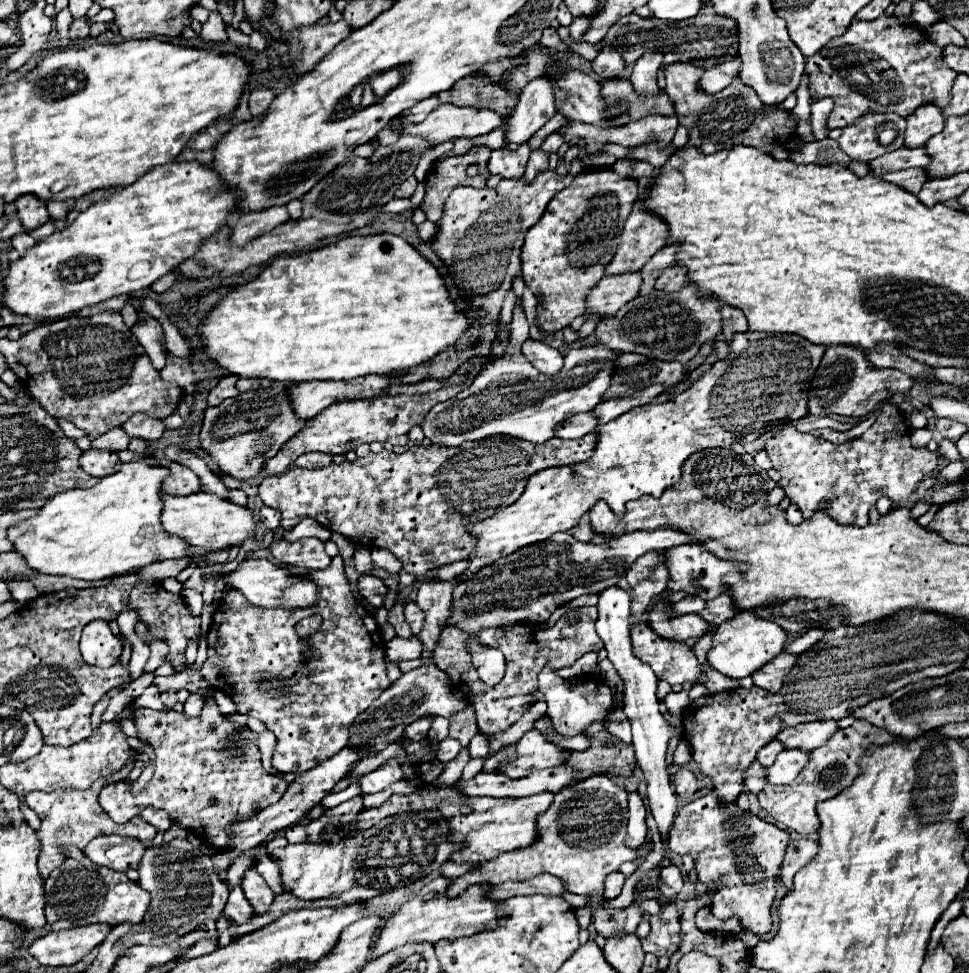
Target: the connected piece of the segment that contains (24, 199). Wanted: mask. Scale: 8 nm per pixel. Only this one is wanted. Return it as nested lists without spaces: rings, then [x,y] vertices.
[[[19,196],[19,200],[15,200],[17,204],[17,216],[21,220],[21,224],[25,226],[25,230],[33,230],[41,224],[45,224],[49,220],[45,202],[39,200],[37,196]]]

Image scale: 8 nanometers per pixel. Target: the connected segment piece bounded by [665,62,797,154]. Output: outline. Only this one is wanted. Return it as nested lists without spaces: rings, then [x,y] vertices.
[[[675,62],[665,66],[665,94],[675,104],[675,114],[679,124],[689,132],[689,146],[699,148],[705,154],[715,154],[719,150],[731,148],[735,144],[753,146],[771,154],[775,146],[783,146],[789,142],[789,136],[797,132],[797,116],[791,110],[781,106],[767,106],[755,96],[753,88],[747,88],[743,80],[735,78],[727,88],[717,94],[707,94],[699,88],[699,78],[703,76],[703,68],[693,64]]]

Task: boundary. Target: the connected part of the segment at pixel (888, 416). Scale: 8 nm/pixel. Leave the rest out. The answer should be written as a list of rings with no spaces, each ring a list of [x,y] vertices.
[[[887,404],[887,412],[883,410],[875,424],[861,436],[853,438],[845,444],[833,444],[823,436],[803,434],[795,430],[791,424],[779,430],[775,436],[771,436],[765,444],[765,450],[769,454],[769,460],[773,468],[781,474],[781,480],[777,486],[785,492],[785,498],[791,500],[791,504],[797,504],[803,512],[803,518],[811,518],[823,500],[829,502],[829,508],[825,512],[835,518],[839,524],[855,524],[855,526],[867,526],[869,524],[869,508],[881,498],[887,496],[891,502],[907,502],[919,482],[925,478],[925,474],[931,474],[937,468],[939,452],[931,452],[929,448],[913,448],[909,444],[909,436],[905,432],[895,432],[895,414],[899,410],[893,404]]]

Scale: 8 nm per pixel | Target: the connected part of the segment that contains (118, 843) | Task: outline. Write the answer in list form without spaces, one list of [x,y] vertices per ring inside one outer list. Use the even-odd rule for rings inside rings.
[[[99,836],[83,848],[91,862],[119,872],[137,868],[145,850],[141,840],[131,840],[127,836]]]

